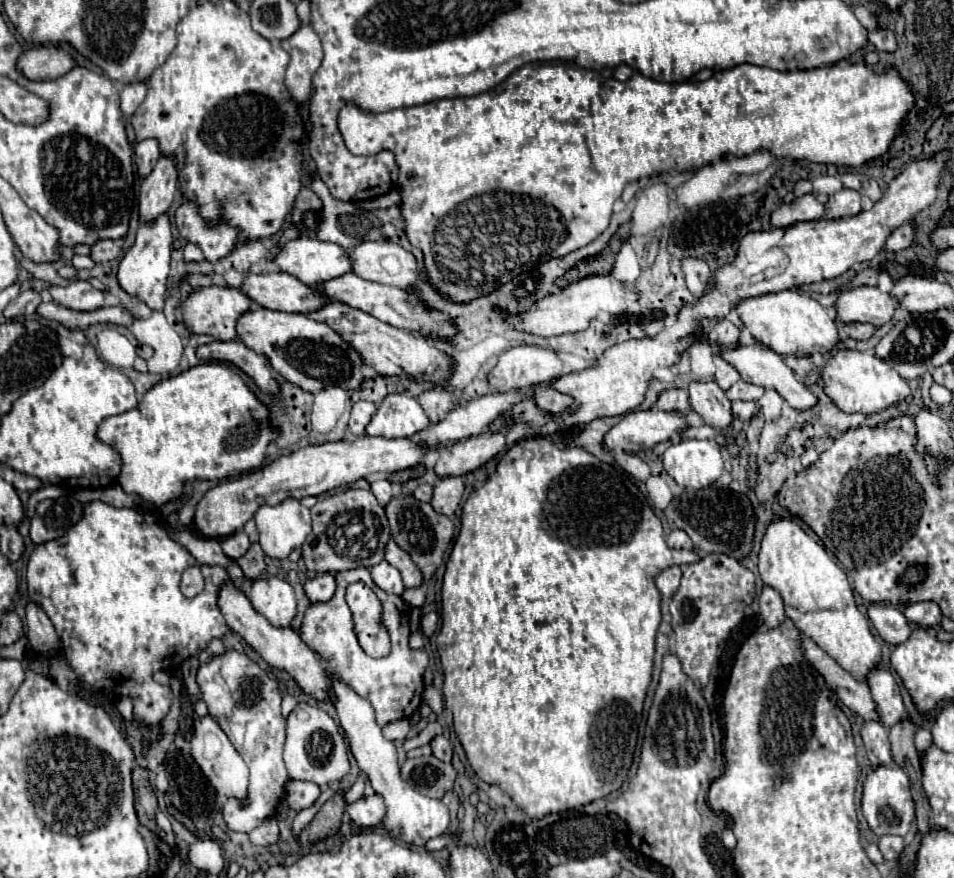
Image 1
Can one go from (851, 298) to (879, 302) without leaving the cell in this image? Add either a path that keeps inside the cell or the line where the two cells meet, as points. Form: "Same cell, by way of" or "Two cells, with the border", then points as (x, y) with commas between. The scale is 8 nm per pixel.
Same cell, by way of (865, 303)

